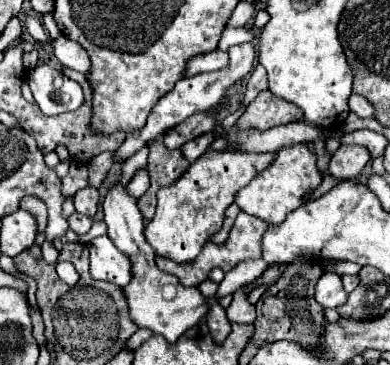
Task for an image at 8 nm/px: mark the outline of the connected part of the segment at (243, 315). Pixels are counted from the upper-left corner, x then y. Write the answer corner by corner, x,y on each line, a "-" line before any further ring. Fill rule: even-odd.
242,290
234,292
234,300
226,310
228,318
232,322
240,322
240,324
252,324
256,320
256,306
250,304
248,294
244,294

